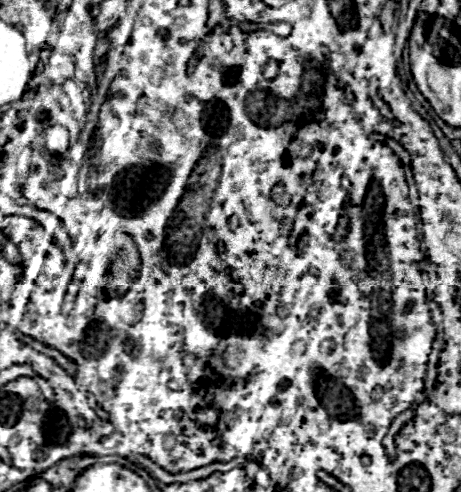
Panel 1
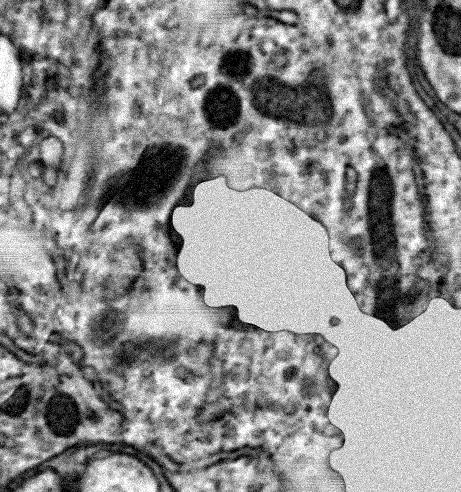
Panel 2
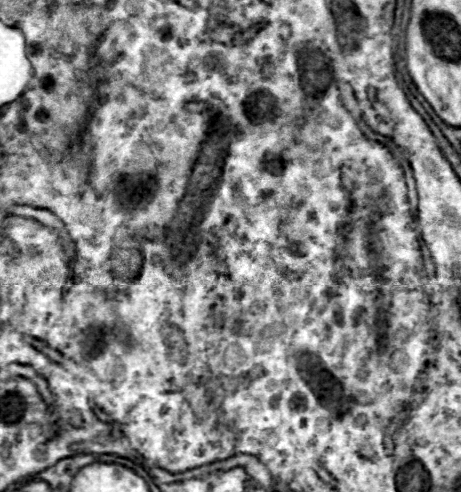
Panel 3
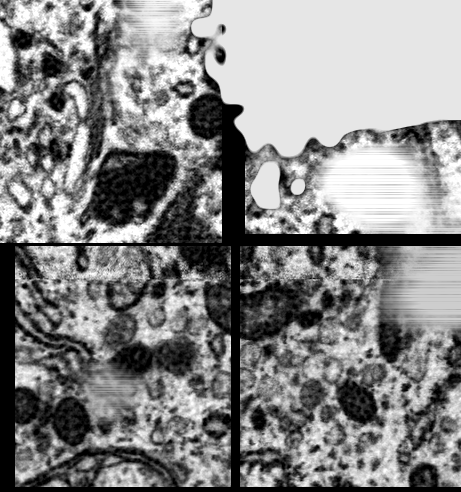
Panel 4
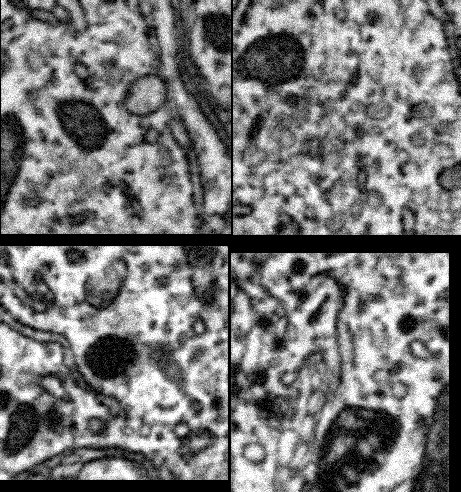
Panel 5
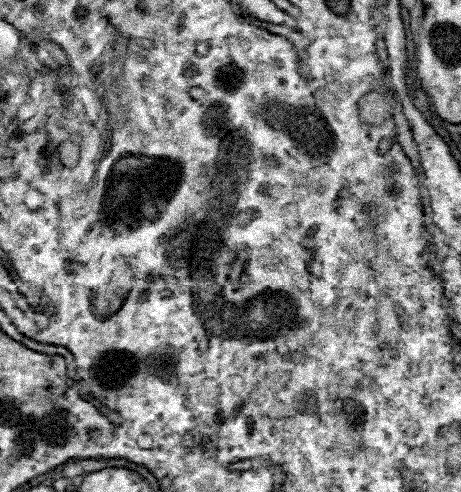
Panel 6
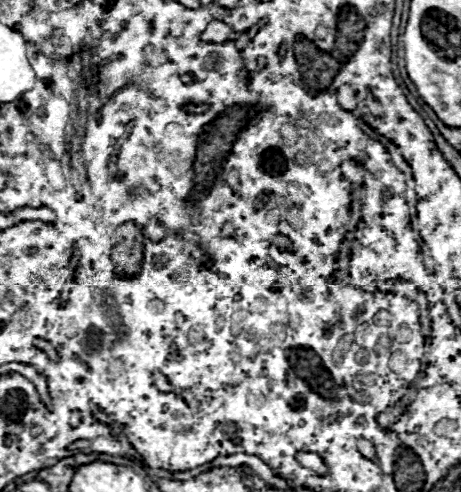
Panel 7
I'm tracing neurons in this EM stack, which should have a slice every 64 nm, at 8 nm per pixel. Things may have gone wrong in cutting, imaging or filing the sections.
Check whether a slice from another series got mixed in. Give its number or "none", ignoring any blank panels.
none

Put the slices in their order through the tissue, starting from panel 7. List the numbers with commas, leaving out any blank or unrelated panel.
7, 3, 1, 2, 4, 6, 5

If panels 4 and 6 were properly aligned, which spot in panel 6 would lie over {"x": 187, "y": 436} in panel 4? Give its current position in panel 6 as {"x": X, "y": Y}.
{"x": 172, "y": 442}

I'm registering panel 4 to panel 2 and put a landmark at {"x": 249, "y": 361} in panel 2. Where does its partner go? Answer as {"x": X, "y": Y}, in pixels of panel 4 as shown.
{"x": 252, "y": 367}

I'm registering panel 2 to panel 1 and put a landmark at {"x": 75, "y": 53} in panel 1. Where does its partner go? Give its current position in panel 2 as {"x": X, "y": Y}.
{"x": 69, "y": 65}

